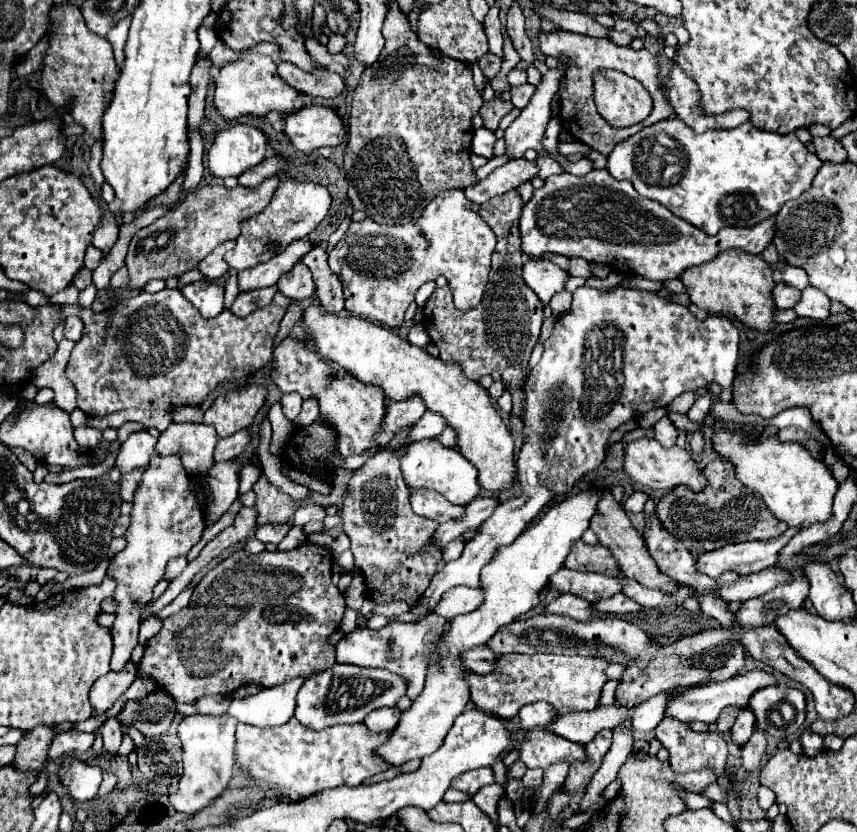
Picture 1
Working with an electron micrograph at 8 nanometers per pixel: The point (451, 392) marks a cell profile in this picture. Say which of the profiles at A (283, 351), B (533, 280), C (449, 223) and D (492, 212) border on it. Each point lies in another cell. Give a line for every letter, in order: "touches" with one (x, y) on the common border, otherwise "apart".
A: touches (364, 382)
B: apart
C: touches (374, 321)
D: touches (459, 367)

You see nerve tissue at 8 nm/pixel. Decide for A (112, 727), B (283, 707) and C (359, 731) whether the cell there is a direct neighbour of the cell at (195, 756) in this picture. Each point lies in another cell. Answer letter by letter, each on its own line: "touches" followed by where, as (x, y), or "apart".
A: apart
B: touches (232, 716)
C: touches (235, 747)

